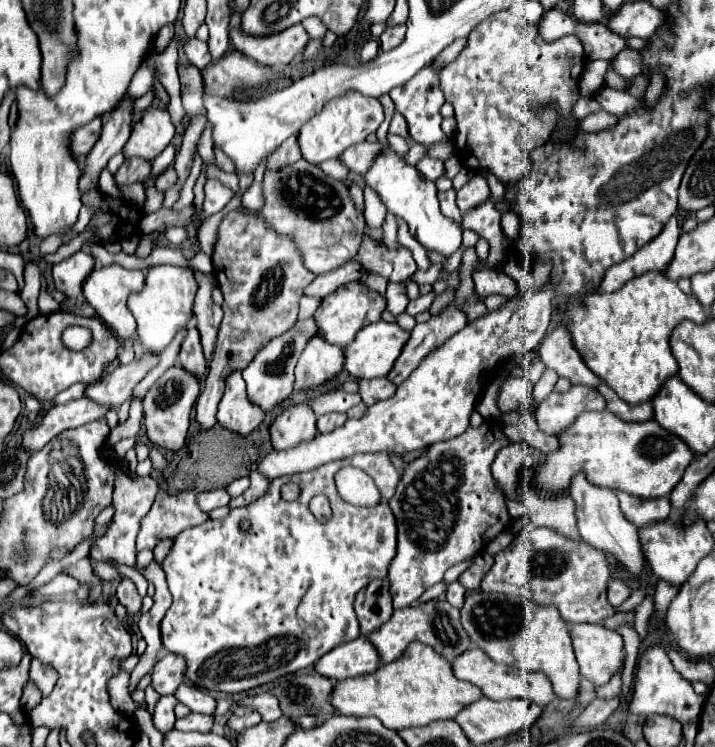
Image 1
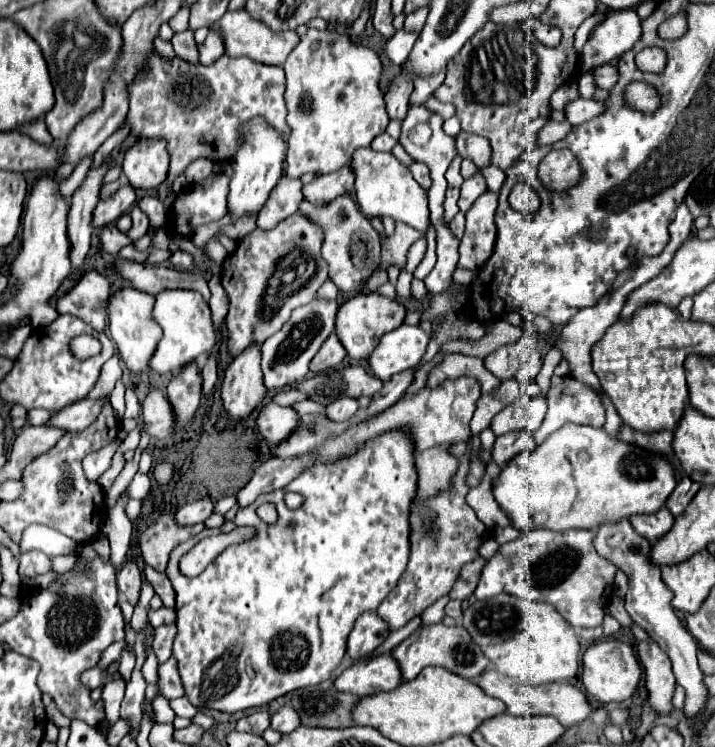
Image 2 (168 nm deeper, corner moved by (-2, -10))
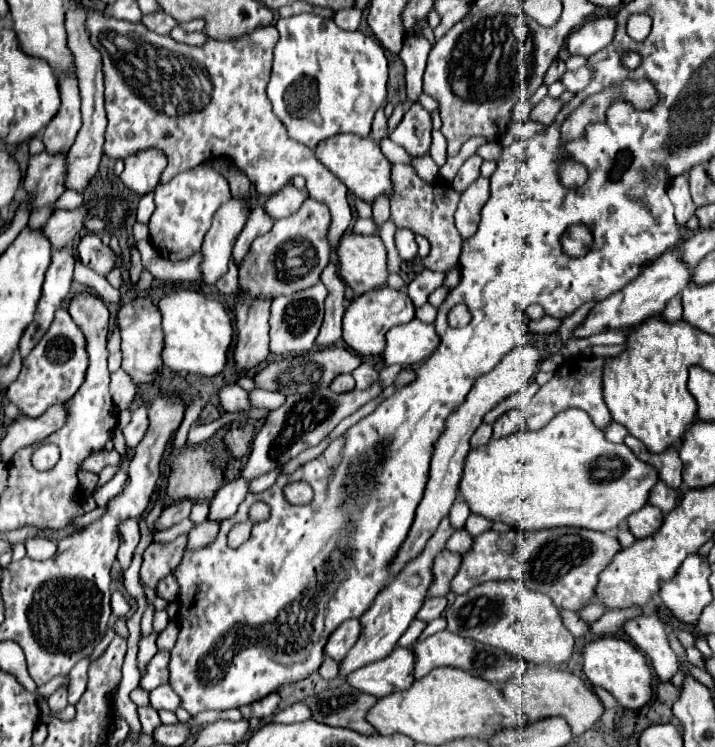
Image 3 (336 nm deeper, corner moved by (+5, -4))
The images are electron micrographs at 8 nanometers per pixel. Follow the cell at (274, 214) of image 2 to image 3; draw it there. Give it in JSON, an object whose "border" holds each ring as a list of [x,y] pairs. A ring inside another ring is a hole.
{"border":[[[264,206],[252,208],[250,218],[248,218],[244,230],[240,232],[240,236],[238,236],[238,240],[236,240],[236,246],[234,246],[234,252],[232,252],[236,264],[242,262],[242,258],[246,256],[246,252],[248,252],[252,240],[254,240],[256,236],[266,234],[266,232],[272,228],[272,224],[274,224],[274,222],[268,220],[268,216],[264,216]]]}

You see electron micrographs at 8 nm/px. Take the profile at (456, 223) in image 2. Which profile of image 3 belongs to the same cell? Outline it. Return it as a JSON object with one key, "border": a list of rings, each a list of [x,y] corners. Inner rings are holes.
{"border":[[[408,164],[392,166],[392,180],[394,180],[394,198],[390,200],[390,220],[398,228],[408,228],[414,234],[428,238],[431,250],[429,255],[421,260],[422,266],[432,271],[447,273],[458,264],[460,256],[462,236],[454,228],[454,212],[460,196],[452,190],[450,184],[442,182],[440,178],[434,184],[426,184]]]}

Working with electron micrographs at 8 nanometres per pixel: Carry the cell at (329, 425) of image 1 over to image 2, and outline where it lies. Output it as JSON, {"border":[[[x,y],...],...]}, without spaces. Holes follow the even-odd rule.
{"border":[[[337,398],[327,406],[327,416],[335,422],[347,420],[357,412],[357,408],[359,408],[359,404],[355,398]]]}

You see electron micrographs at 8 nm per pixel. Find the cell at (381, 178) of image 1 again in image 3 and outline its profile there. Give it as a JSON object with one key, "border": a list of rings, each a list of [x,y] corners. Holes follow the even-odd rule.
{"border":[[[338,134],[330,140],[324,140],[316,148],[316,156],[334,176],[346,184],[346,188],[358,200],[372,204],[378,196],[386,196],[388,200],[392,198],[392,164],[380,152],[380,146],[374,140],[360,138],[356,134]]]}

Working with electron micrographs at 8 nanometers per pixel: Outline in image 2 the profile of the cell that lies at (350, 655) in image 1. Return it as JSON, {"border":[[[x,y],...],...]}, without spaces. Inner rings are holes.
{"border":[[[377,656],[371,660],[351,662],[335,680],[335,688],[339,692],[357,694],[359,698],[367,698],[379,692],[391,692],[401,686],[403,676],[397,660],[387,656]]]}

